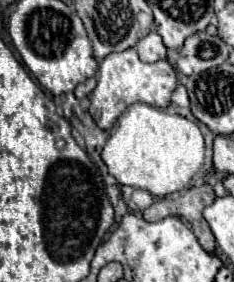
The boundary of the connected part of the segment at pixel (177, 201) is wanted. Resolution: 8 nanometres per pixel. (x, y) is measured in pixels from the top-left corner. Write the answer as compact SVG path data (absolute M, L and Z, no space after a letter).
M208 183L200 187L190 187L188 191L174 195L174 197L164 197L156 199L148 209L144 209L144 219L146 221L160 221L164 217L178 217L186 223L188 229L194 231L198 241L206 251L214 249L214 235L202 217L202 209L214 201L214 191Z

